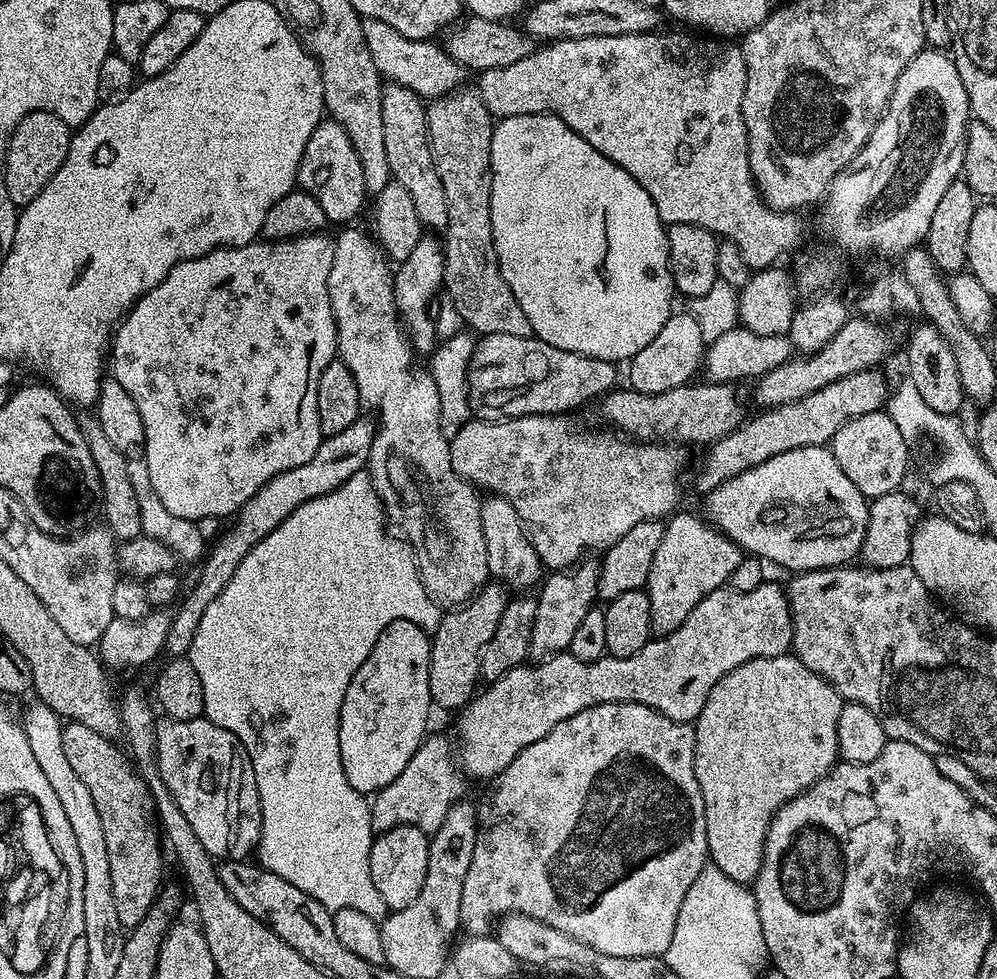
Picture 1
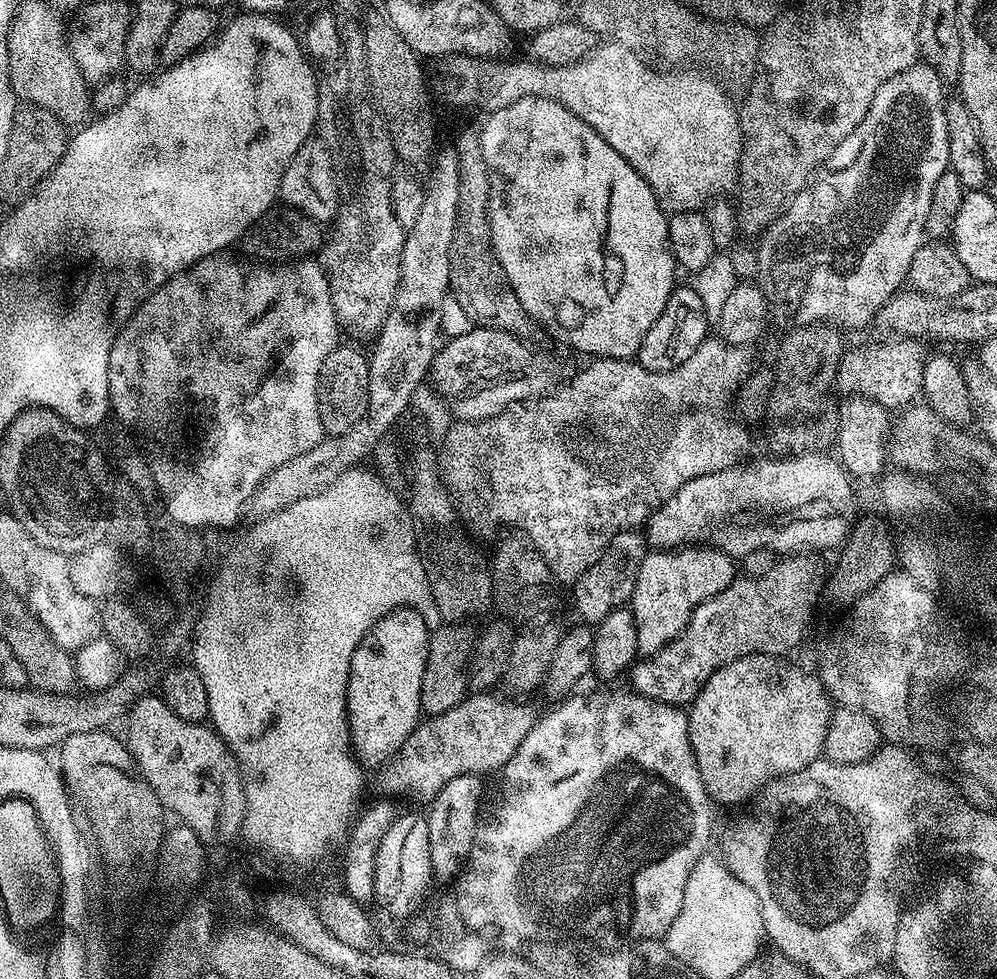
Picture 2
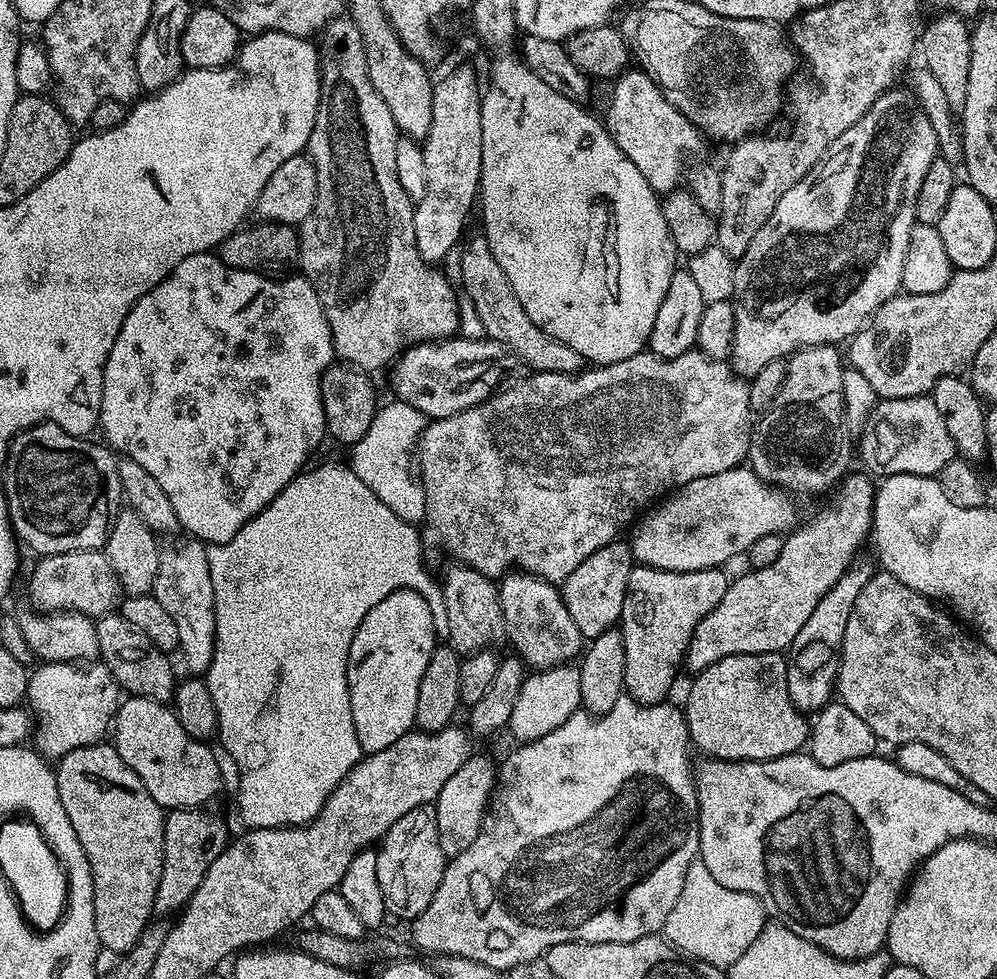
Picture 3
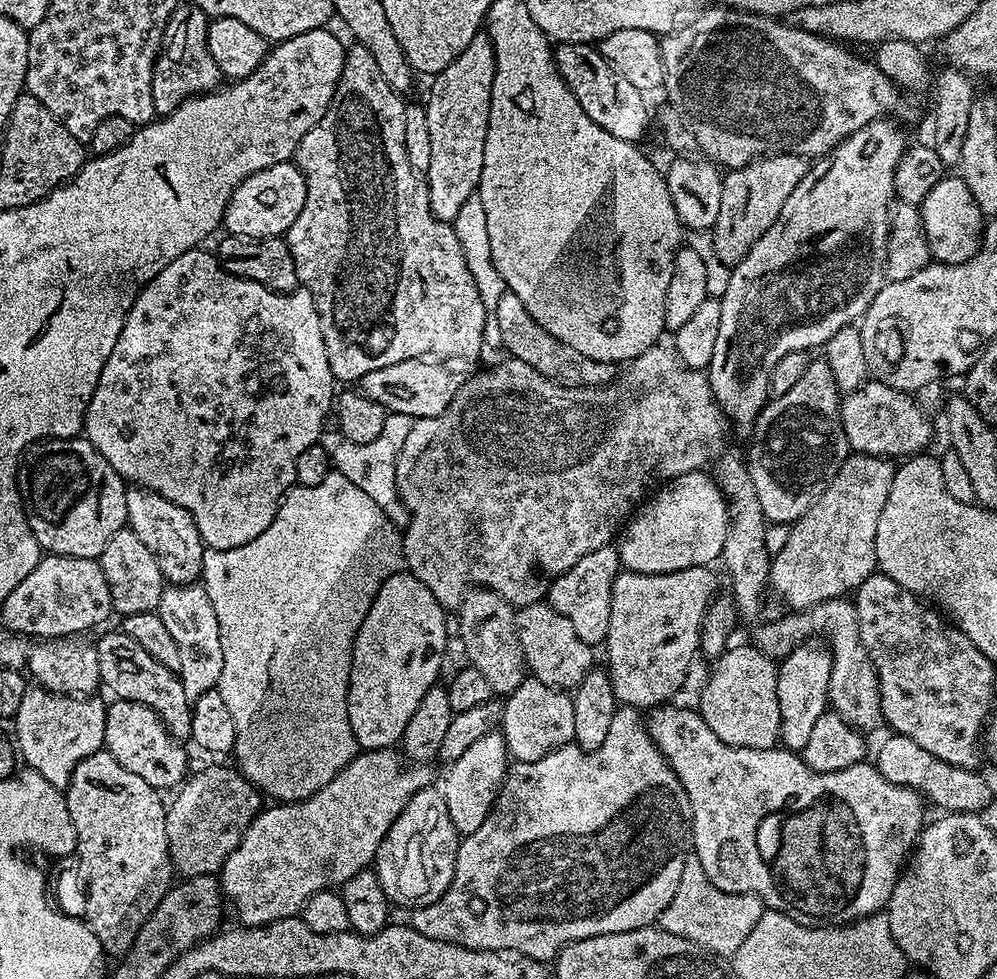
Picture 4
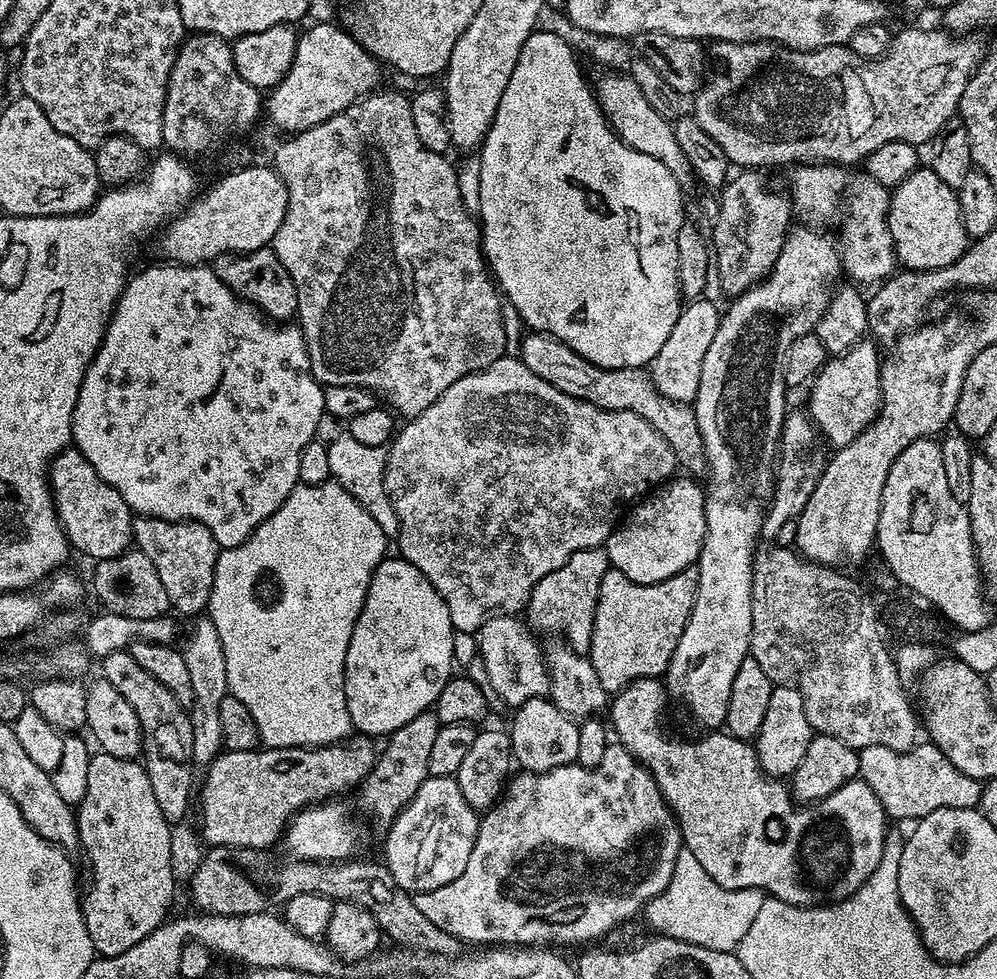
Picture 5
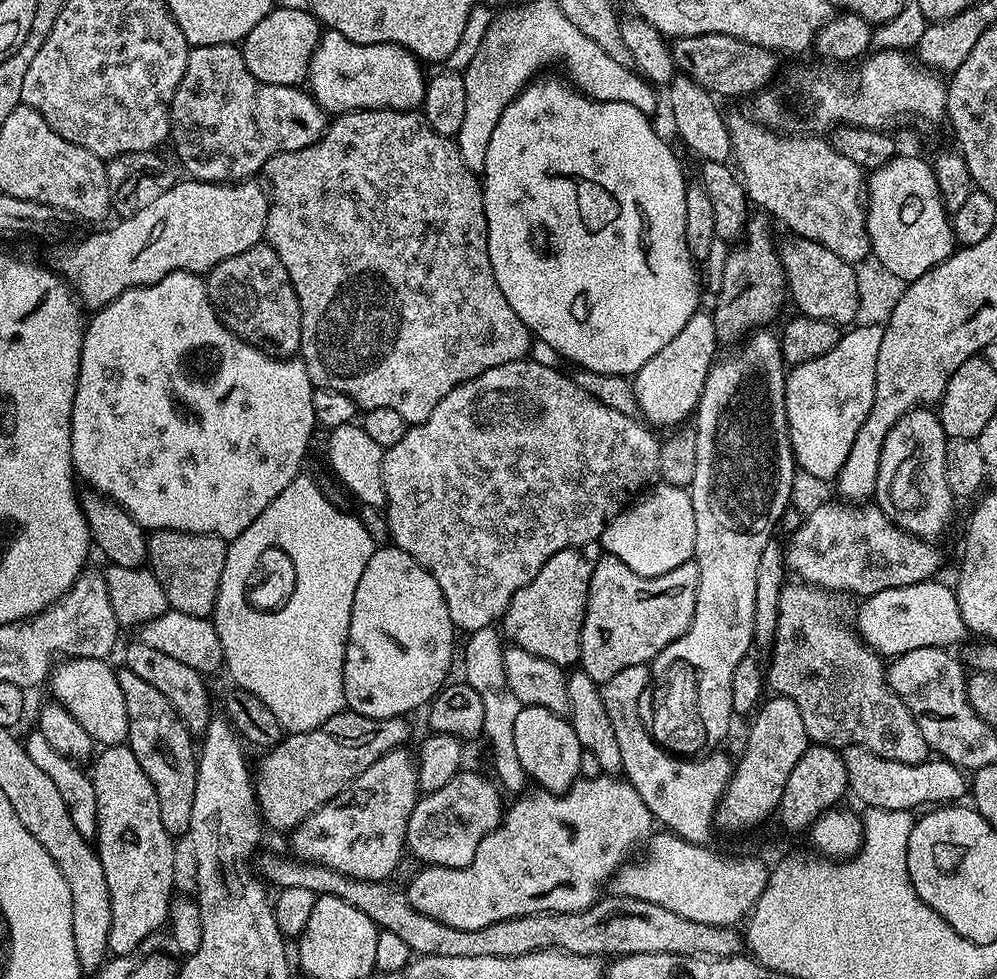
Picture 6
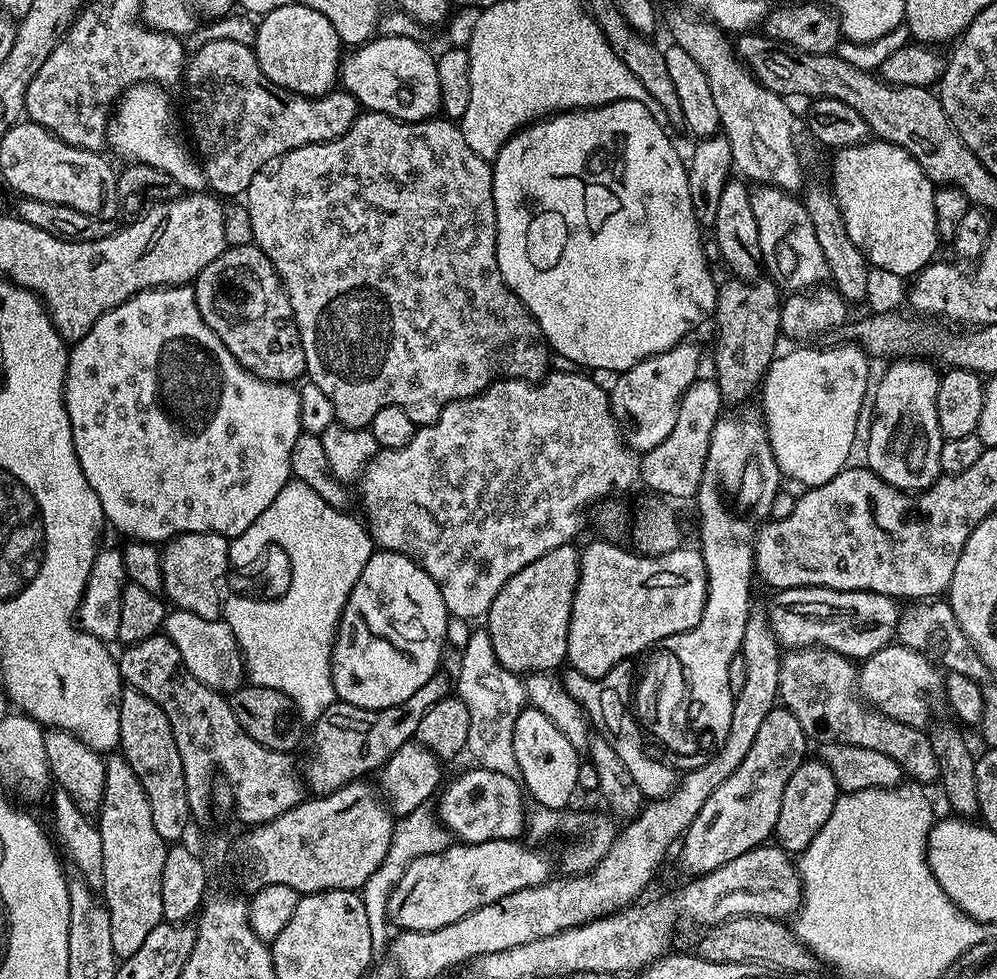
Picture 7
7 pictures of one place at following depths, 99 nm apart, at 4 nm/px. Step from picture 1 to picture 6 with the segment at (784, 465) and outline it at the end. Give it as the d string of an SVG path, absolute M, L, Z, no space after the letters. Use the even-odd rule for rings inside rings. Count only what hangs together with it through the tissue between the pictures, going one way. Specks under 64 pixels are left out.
M663 482L653 483L605 526L598 543L607 555L626 562L639 576L661 576L682 566L696 554L691 491Z

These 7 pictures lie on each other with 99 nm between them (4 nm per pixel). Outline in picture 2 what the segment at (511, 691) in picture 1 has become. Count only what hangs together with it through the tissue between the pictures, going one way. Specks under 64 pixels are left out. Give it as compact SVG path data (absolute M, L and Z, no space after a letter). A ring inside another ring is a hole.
M780 558L774 570L762 578L737 578L722 594L709 600L703 600L694 610L690 622L684 627L684 633L671 640L660 652L650 658L637 659L630 669L632 676L631 691L639 696L657 700L663 704L677 706L691 705L696 696L710 678L722 666L750 654L787 657L791 648L796 648L804 640L804 631L812 620L812 611L816 608L816 595L822 592L822 576L816 573L816 564L812 558ZM491 691L476 692L464 697L464 701L450 710L446 710L441 716L428 716L421 719L416 725L404 748L398 755L392 757L375 773L376 784L381 788L383 795L388 798L396 796L413 796L416 800L432 802L451 779L459 775L470 775L484 778L487 772L499 773L500 769L510 762L514 750L522 746L522 740L530 734L530 730L536 724L538 712L520 698L507 698L492 696Z

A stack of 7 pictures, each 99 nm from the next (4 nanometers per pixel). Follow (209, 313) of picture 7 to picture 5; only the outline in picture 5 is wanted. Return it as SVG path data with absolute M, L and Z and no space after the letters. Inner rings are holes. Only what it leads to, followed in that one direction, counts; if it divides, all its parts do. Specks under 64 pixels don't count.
M271 247L259 248L253 252L228 252L214 262L216 277L232 291L235 296L253 304L273 322L288 322L296 316L298 310L298 290L290 270L278 262L276 253Z

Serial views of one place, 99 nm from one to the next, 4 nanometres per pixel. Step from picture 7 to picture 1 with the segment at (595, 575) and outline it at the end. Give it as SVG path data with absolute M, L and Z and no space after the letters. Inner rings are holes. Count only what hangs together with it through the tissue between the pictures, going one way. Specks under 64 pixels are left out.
M679 512L665 523L662 546L658 546L658 551L654 553L654 566L650 566L650 578L646 585L652 630L656 634L676 632L702 598L731 581L738 562L745 557L742 549L731 538L713 528L707 519Z

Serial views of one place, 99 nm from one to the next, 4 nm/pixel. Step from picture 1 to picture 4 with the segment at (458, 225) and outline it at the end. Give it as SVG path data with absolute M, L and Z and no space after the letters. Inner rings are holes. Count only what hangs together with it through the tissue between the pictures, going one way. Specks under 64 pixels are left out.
M504 291L498 298L494 309L494 324L501 330L502 348L511 359L526 362L533 370L538 370L542 378L567 388L605 388L613 383L618 376L618 368L613 361L586 358L586 354L574 350L574 346L566 346L566 342L558 342L554 334L542 330L534 318L528 316L526 306L522 306L522 298L510 291ZM617 368L617 372L616 372Z

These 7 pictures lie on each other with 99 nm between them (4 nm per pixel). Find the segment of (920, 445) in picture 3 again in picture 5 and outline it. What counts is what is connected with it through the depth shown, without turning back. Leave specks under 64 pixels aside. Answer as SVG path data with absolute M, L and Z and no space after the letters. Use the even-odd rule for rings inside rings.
M859 340L851 350L832 356L811 381L808 414L817 431L833 447L848 445L865 429L880 410L880 368L882 353L875 340Z

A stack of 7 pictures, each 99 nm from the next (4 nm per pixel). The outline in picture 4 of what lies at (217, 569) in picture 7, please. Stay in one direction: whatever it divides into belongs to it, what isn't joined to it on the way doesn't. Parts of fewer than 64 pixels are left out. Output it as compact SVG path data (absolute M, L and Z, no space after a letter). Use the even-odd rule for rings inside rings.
M132 486L126 494L126 514L127 527L138 534L146 550L154 554L154 562L158 562L158 570L162 570L168 584L195 584L201 579L206 545L194 518L182 510L182 506L162 498L162 494L148 488Z

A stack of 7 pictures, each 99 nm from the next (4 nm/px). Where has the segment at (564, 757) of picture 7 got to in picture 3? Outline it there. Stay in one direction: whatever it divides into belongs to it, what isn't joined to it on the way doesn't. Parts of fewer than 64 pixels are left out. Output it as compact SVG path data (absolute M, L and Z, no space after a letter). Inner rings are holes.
M575 663L560 664L556 668L546 668L525 675L522 690L518 692L518 702L514 702L514 714L510 714L507 731L512 732L516 742L537 740L550 730L558 730L570 714L581 707L580 669Z

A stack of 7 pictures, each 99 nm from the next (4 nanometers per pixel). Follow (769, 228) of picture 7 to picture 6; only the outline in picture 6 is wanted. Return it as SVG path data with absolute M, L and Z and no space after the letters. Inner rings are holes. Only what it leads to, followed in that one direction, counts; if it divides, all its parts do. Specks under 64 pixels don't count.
M788 238L785 244L779 245L780 262L784 267L784 282L787 295L796 303L795 311L797 313L818 318L819 320L828 320L831 324L837 326L848 326L853 323L858 314L858 283L855 282L855 267L847 264L834 250L826 250L813 240L801 240L799 238Z

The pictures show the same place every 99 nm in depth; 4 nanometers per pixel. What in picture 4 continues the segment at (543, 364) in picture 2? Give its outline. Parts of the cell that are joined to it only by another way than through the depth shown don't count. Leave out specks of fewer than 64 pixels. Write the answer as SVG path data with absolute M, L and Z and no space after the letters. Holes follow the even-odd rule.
M428 358L394 362L394 366L382 366L382 370L370 370L370 374L362 374L358 390L363 396L370 398L370 402L378 402L389 413L397 412L413 418L430 418L442 414L442 410L446 410L446 406L450 406L450 402L456 397L458 379L456 380L455 374L450 369L443 366L448 367Z

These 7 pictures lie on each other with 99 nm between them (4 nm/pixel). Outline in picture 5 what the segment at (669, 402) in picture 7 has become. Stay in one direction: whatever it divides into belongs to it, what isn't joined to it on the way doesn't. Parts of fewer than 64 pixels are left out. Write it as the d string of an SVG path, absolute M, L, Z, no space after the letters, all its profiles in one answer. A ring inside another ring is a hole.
M689 299L681 307L678 322L674 322L674 330L670 330L670 338L666 338L662 350L658 350L658 354L652 359L652 381L666 398L687 405L695 401L698 394L698 378L702 378L702 358L706 358L706 350L710 350L710 342L714 342L714 334L718 334L722 312L716 307L711 300Z

